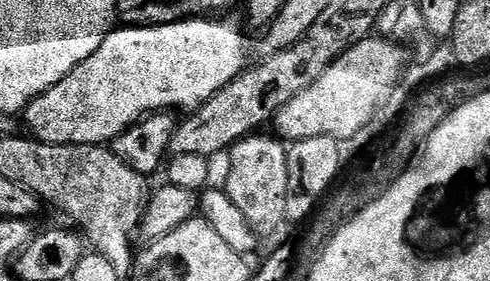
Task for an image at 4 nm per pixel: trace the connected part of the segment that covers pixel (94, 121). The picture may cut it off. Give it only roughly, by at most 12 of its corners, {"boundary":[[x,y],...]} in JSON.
{"boundary":[[228,16],[113,28],[23,111],[31,137],[111,143],[249,69]]}

